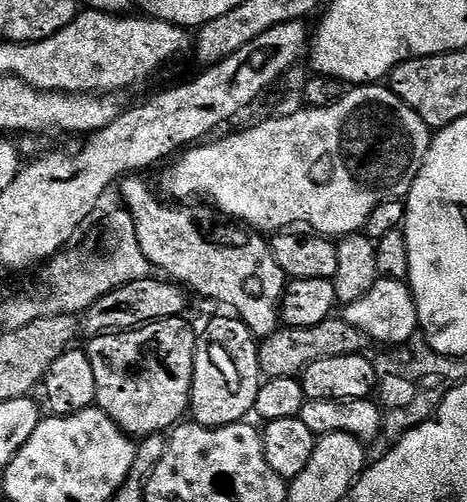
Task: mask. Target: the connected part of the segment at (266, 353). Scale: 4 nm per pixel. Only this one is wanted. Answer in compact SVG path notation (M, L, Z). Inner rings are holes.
M333 317L322 321L322 325L314 325L306 329L281 326L273 335L266 337L259 344L260 374L264 379L303 376L304 371L314 361L322 361L326 357L346 357L347 355L364 355L370 347L370 340L362 329L354 329L350 321L342 317Z

